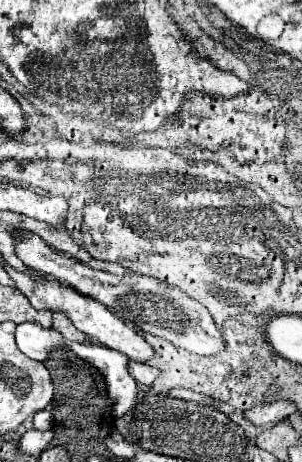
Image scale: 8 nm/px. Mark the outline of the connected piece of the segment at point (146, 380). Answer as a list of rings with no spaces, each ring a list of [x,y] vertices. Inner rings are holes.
[[[131,361],[131,363],[129,363],[129,375],[131,375],[137,383],[141,383],[141,385],[151,385],[151,383],[157,379],[159,371],[157,371],[155,367],[147,365],[147,363],[135,363],[135,361]]]

